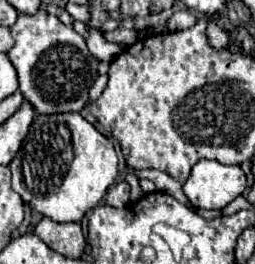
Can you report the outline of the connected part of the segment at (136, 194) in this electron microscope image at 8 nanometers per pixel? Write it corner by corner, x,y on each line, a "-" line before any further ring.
127,174
125,180
130,185
130,201
135,203
139,201
145,194
139,185
139,179
134,174

